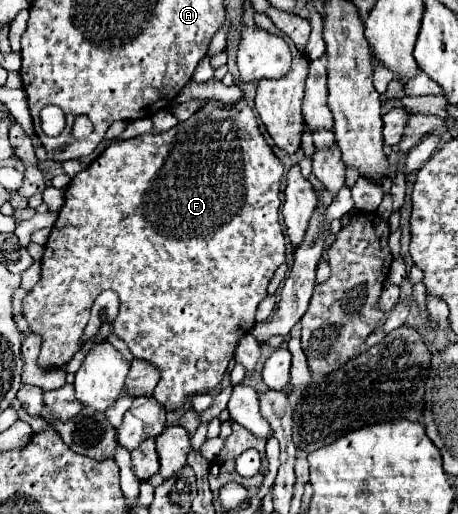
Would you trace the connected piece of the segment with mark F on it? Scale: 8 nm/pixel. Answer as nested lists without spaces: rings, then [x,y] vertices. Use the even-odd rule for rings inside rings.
[[[210,100],[202,106],[202,110],[192,114],[186,122],[178,122],[174,128],[170,128],[166,132],[142,134],[142,136],[136,136],[126,142],[110,144],[86,170],[82,170],[78,176],[74,176],[70,180],[70,184],[66,186],[66,202],[58,214],[58,220],[52,228],[52,234],[46,242],[46,252],[42,258],[42,278],[34,286],[34,290],[28,292],[28,296],[24,298],[24,316],[30,324],[30,330],[44,338],[38,364],[42,368],[60,368],[66,362],[70,362],[70,358],[78,352],[80,336],[82,336],[84,326],[88,322],[94,298],[104,290],[114,290],[120,296],[120,314],[118,314],[116,322],[112,324],[114,334],[128,344],[130,352],[136,358],[152,362],[162,372],[162,378],[160,378],[152,396],[166,410],[174,412],[174,410],[182,408],[184,402],[190,400],[194,394],[214,390],[224,378],[224,372],[228,368],[228,362],[234,356],[234,348],[236,348],[238,340],[252,330],[256,306],[266,298],[266,288],[268,288],[276,268],[286,262],[286,242],[284,242],[284,232],[282,232],[280,218],[278,218],[278,210],[280,210],[280,196],[278,194],[280,194],[282,174],[284,174],[284,166],[280,164],[280,160],[274,156],[274,152],[266,144],[264,136],[260,134],[256,116],[254,116],[252,108],[246,104],[246,100],[242,100],[236,106],[226,106],[220,100]],[[168,314],[176,318],[174,320],[176,326],[172,326],[172,328],[166,324],[162,326],[162,320],[164,320],[162,316],[168,316]],[[200,362],[206,362],[204,370],[202,370]]]

